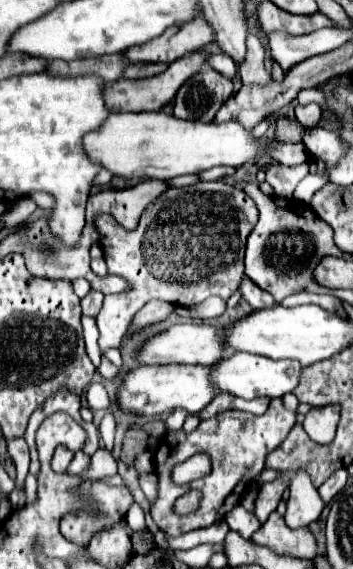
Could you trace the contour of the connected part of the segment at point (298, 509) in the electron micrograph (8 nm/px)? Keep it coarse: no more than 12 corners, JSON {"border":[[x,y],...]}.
{"border":[[296,472],[284,520],[288,528],[316,522],[324,510],[310,476]]}

